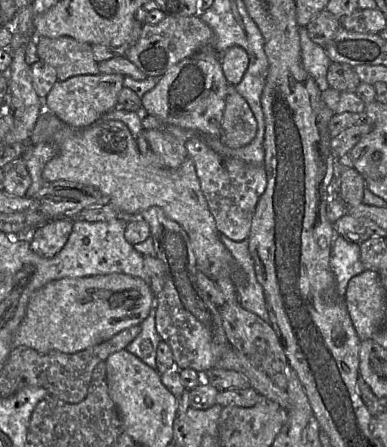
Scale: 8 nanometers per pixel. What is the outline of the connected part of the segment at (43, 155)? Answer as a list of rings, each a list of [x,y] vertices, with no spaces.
[[[55,143],[26,144],[25,151],[21,157],[26,162],[31,177],[31,185],[27,190],[26,197],[32,198],[46,185],[42,178],[44,166],[58,153],[58,145]]]

